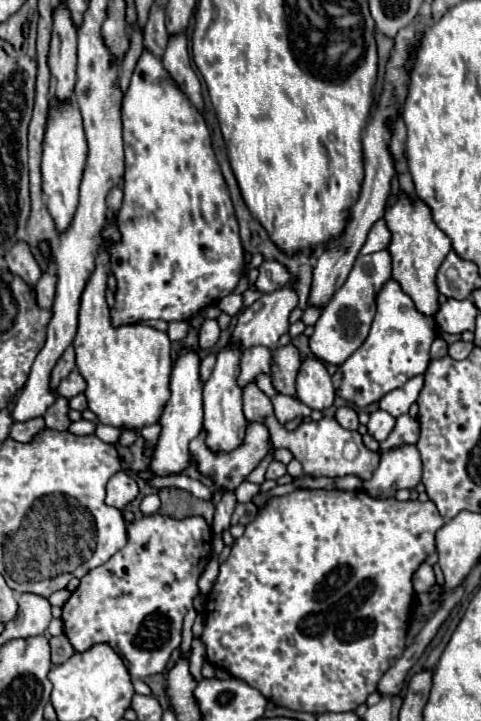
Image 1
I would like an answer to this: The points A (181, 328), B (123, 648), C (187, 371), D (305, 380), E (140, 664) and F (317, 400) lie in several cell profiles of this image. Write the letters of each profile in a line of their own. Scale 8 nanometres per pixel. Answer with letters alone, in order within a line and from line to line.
A
B E
C
D F

